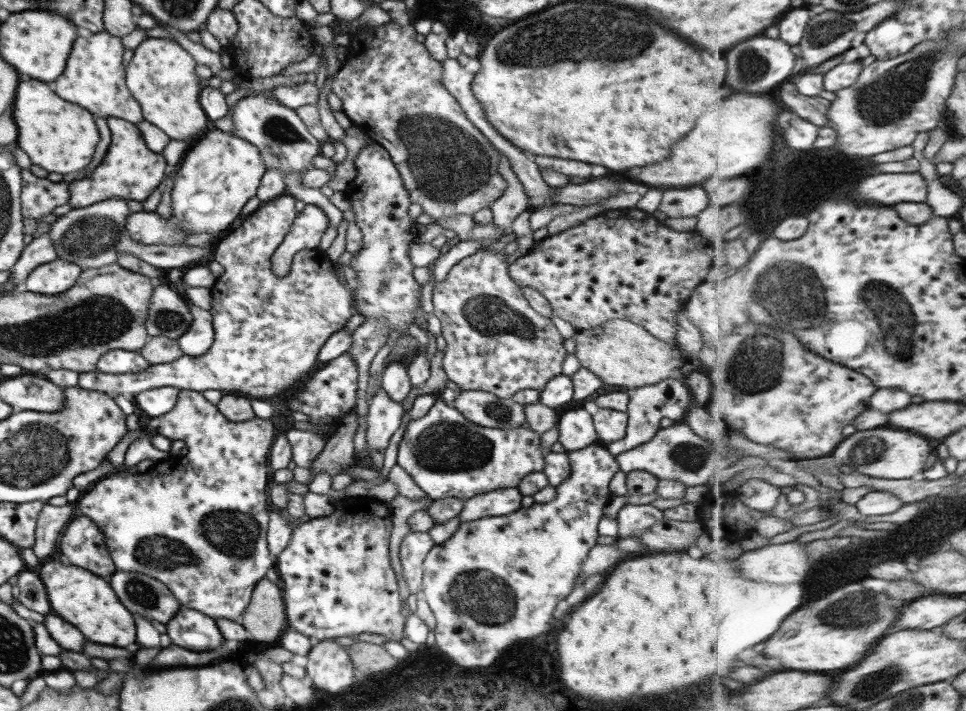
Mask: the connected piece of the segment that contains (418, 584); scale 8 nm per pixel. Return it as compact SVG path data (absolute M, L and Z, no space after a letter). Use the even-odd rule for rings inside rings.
M410 532L402 539L399 556L410 594L423 592L424 560L434 546L428 532Z

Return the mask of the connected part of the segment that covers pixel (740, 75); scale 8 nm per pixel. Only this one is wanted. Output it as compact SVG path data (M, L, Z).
M758 36L754 40L742 42L728 56L730 56L730 86L734 86L738 90L746 90L746 92L750 92L750 90L768 92L776 86L781 86L794 76L794 68L796 68L797 57L792 52L792 45L781 37L774 40L768 36Z

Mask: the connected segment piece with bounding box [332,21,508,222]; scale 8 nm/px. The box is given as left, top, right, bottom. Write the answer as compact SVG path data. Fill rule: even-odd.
M392 21L375 27L362 27L351 36L351 43L346 47L346 59L342 68L334 76L332 91L342 100L344 114L352 121L353 125L360 129L366 136L371 138L374 143L383 146L394 161L398 172L401 174L402 181L406 191L410 194L411 202L420 204L424 213L432 216L436 222L443 218L452 218L459 214L474 216L482 208L491 208L502 203L508 184L498 172L498 163L500 160L497 148L482 134L478 128L475 128L470 120L467 120L459 102L450 95L450 92L442 85L442 63L434 60L426 46L416 39L416 29L409 23L406 26L398 25Z

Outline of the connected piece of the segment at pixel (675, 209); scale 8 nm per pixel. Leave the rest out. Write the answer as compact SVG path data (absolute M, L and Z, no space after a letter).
M702 188L666 190L659 210L670 218L697 217L708 205L709 198Z

